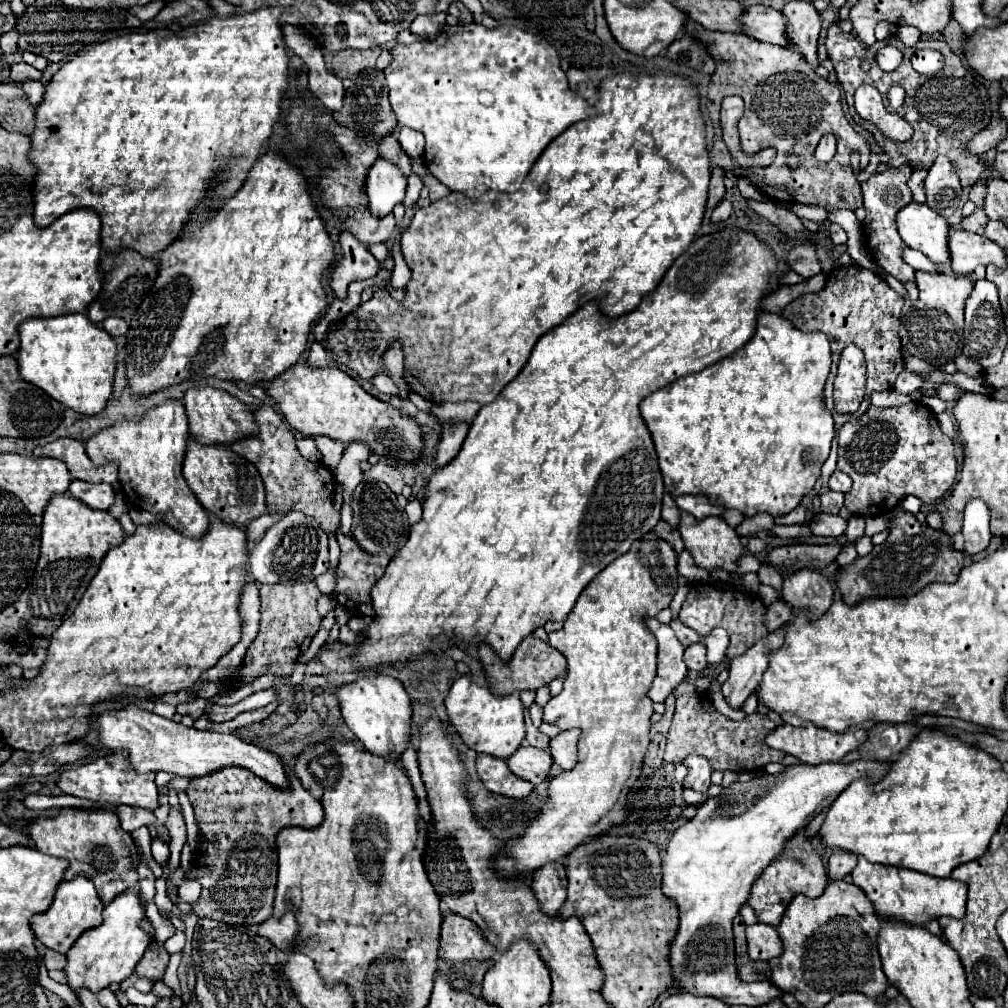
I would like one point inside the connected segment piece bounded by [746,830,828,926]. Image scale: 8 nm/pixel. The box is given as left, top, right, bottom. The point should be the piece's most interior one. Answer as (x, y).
(799, 871)

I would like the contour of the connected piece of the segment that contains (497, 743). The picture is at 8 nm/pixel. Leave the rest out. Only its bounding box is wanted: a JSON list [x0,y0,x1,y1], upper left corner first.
[444,676,524,758]

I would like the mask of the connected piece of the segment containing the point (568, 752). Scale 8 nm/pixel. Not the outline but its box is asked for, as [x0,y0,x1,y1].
[548,728,580,770]

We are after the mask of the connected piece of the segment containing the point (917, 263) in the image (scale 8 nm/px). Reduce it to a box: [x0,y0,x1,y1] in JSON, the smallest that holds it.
[902,246,936,272]

